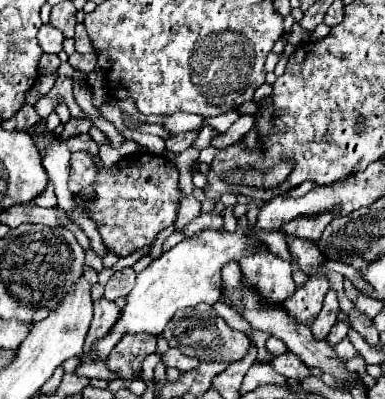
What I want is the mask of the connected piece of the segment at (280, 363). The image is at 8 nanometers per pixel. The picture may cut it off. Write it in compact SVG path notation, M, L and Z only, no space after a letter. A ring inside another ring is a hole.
M287 350L285 354L281 354L281 356L275 356L269 364L271 364L271 368L273 368L275 372L279 372L279 374L283 374L283 376L287 376L287 378L303 380L303 378L309 376L307 366L305 366L295 354L291 354L289 350Z

